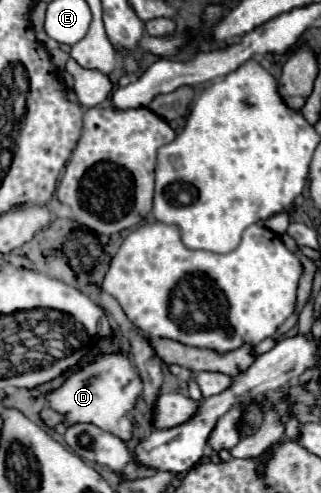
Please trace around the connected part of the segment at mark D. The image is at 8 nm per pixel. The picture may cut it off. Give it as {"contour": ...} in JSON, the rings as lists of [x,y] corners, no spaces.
{"contour":[[[105,355],[103,357],[105,369],[79,369],[73,373],[59,389],[49,393],[49,405],[63,413],[69,423],[93,423],[123,441],[131,439],[133,423],[131,423],[131,409],[143,389],[139,375],[133,371],[131,357],[119,355]]]}

